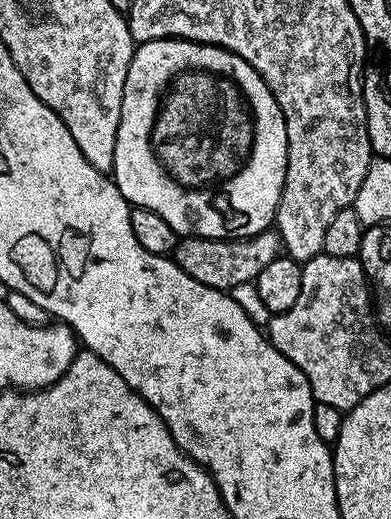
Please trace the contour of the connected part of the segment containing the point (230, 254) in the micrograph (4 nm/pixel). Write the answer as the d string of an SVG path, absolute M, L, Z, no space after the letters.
M270 228L250 238L195 238L185 236L178 241L172 252L173 263L187 276L199 280L199 284L207 284L207 288L231 292L235 284L256 283L259 272L271 264L281 253L281 235Z

